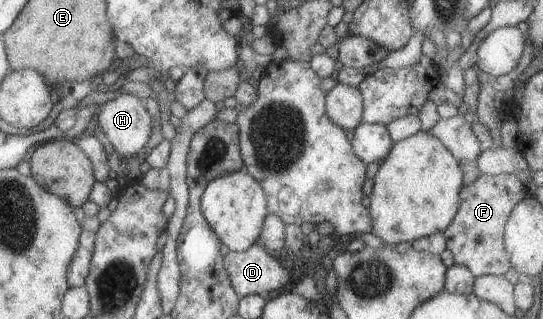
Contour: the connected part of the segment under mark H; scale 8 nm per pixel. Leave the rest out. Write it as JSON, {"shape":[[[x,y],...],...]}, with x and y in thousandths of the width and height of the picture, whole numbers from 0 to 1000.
{"shape":[[[214,285],[188,307],[179,379],[223,495],[263,467],[278,420],[278,357],[245,295]]]}

